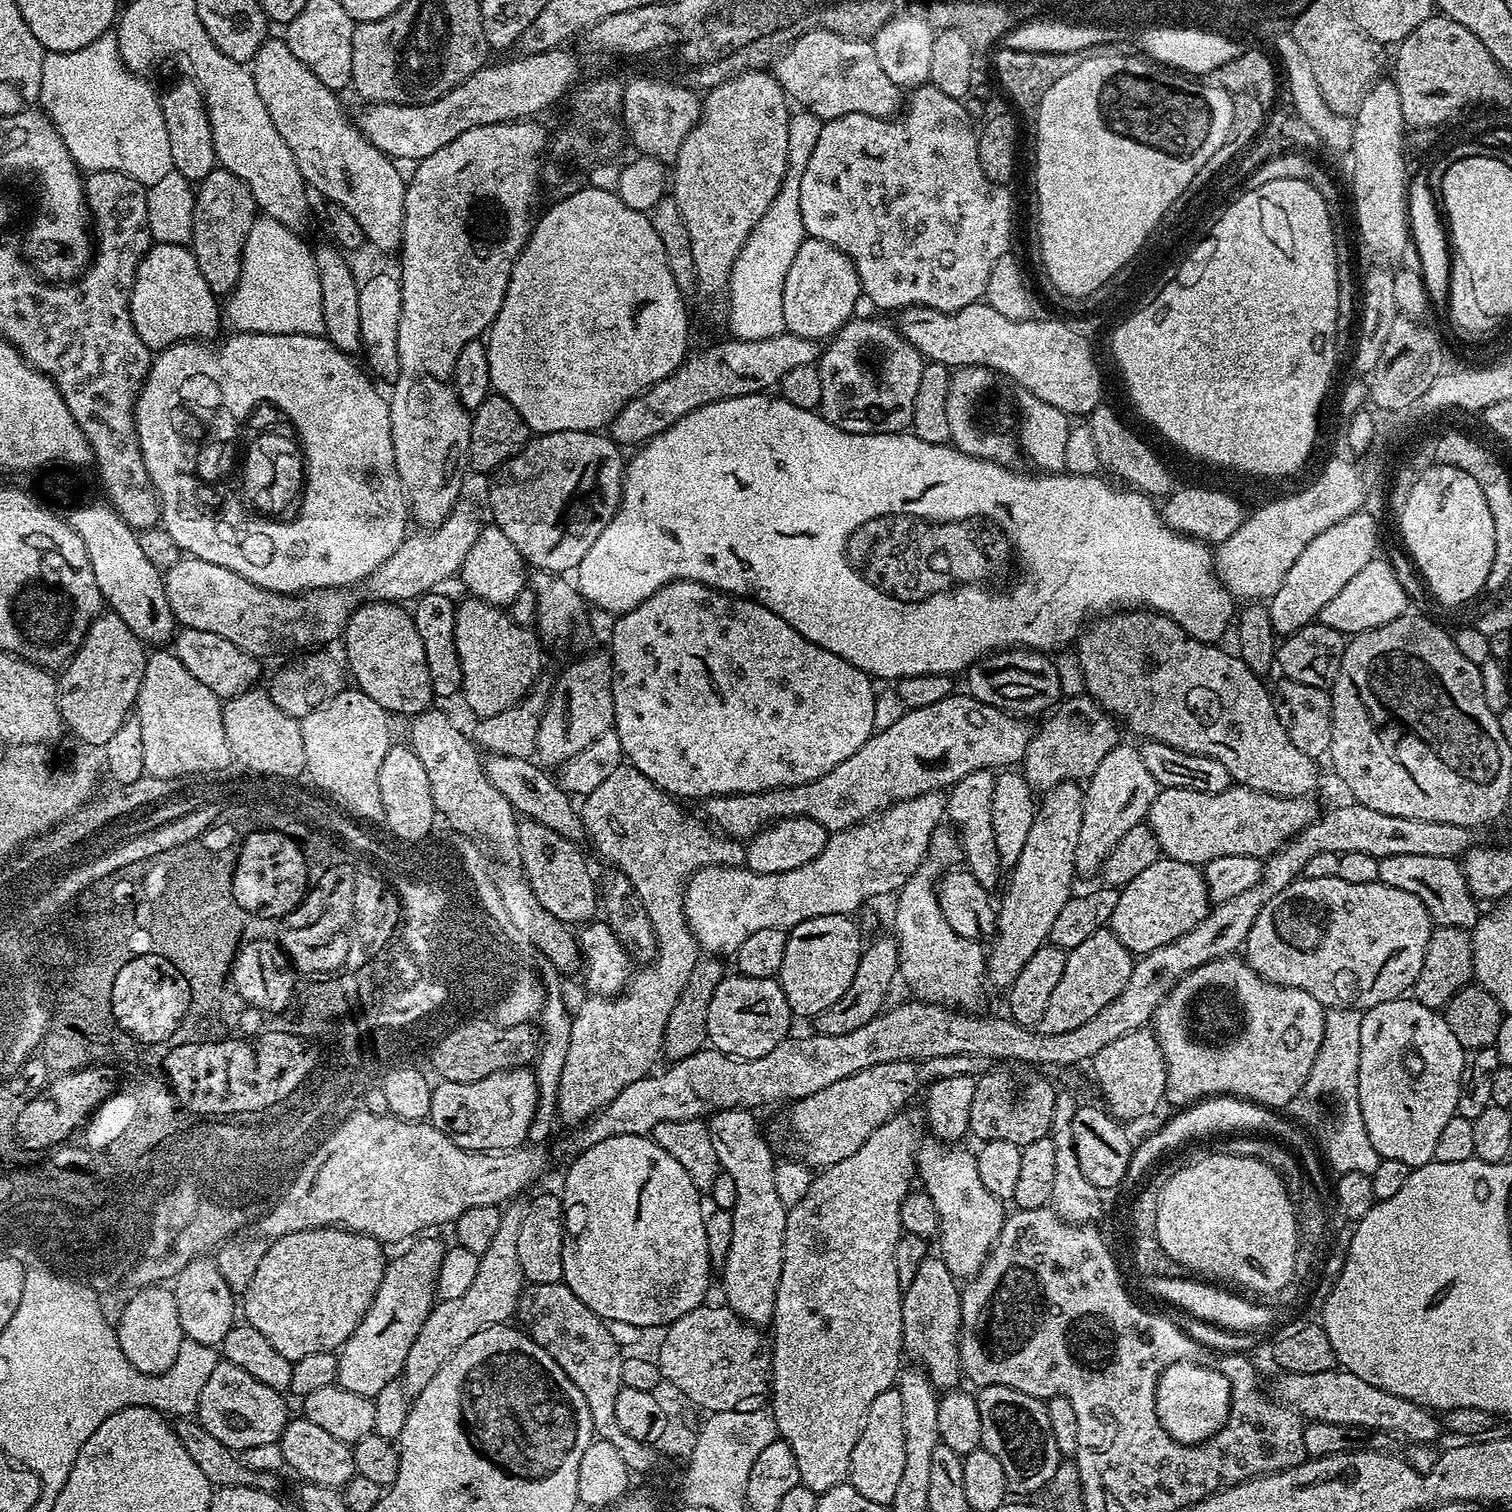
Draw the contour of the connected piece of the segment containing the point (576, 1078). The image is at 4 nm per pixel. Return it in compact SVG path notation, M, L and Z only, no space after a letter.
M622 766L618 770L614 770L614 774L610 774L610 778L606 778L606 782L602 782L602 786L598 786L598 790L594 790L589 796L583 797L582 804L584 808L579 809L580 818L584 821L584 830L587 839L592 839L592 844L615 866L619 871L623 872L624 877L632 884L632 889L636 892L636 897L642 902L642 906L646 910L646 914L650 918L650 922L654 926L654 934L656 935L656 958L647 966L635 973L632 979L628 981L628 987L624 991L619 992L617 996L593 996L589 994L582 1002L582 1006L578 1006L578 1010L572 1013L572 1025L570 1026L570 1038L566 1046L566 1066L562 1066L562 1078L560 1086L556 1091L556 1110L559 1119L565 1120L571 1126L579 1125L581 1122L589 1120L595 1112L600 1112L607 1104L614 1102L614 1098L618 1098L618 1094L622 1094L622 1090L626 1090L626 1086L630 1086L630 1082L638 1082L644 1076L649 1075L653 1071L652 1068L656 1064L656 1059L661 1059L662 1049L664 1047L664 1035L666 1034L666 1022L670 1022L670 1010L674 1010L674 1002L678 1002L678 994L682 994L682 986L686 986L686 978L690 978L690 970L694 970L694 966L702 959L702 949L700 944L694 938L694 934L688 925L688 919L684 913L684 890L694 873L700 868L709 868L715 864L730 864L740 866L746 860L746 848L739 840L733 840L723 834L717 834L703 819L695 820L692 816L687 816L680 809L681 801L677 797L672 796L669 792L663 792L654 782L650 782L650 778L646 778L646 774L639 772L637 768L631 766Z

